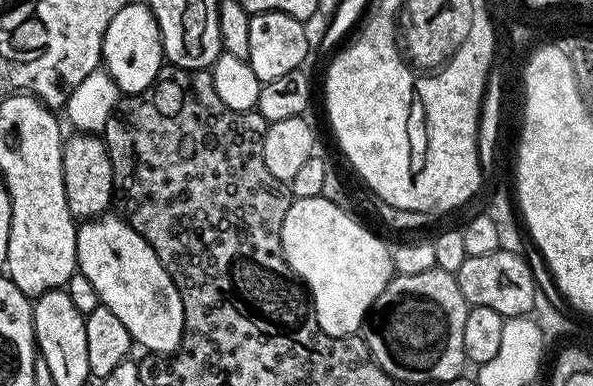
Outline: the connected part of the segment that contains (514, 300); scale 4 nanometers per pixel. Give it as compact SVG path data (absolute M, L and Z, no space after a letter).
M500 248L487 253L486 256L467 256L465 264L461 264L461 268L455 273L455 279L461 288L461 296L465 296L468 307L493 308L493 312L501 312L504 319L509 319L530 315L531 309L535 306L535 294L537 298L535 278L531 274L531 265L527 263L522 253L514 254L511 250Z

